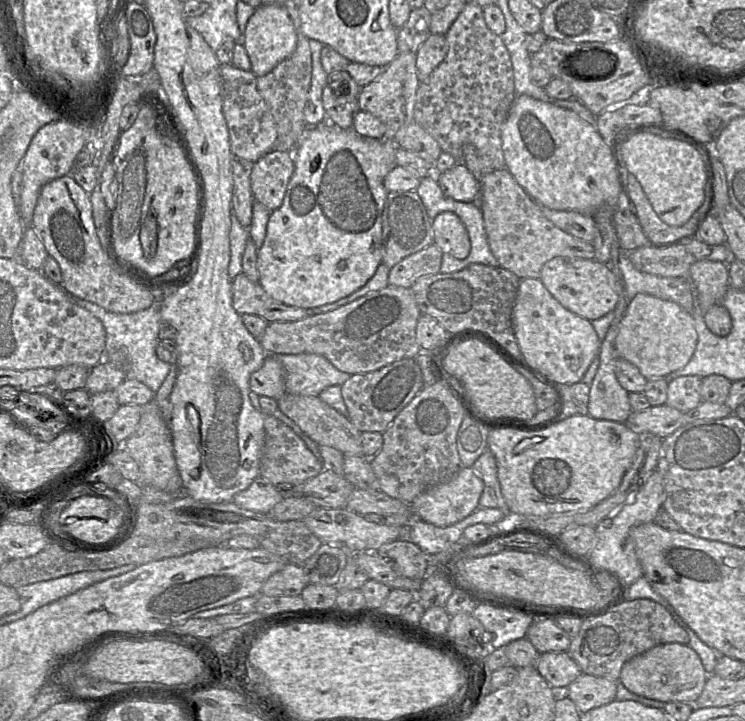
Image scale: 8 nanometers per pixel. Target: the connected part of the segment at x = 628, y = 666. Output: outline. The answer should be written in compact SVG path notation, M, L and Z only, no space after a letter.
M665 643L627 661L621 668L619 681L631 693L648 699L694 704L707 676L699 655L688 644Z

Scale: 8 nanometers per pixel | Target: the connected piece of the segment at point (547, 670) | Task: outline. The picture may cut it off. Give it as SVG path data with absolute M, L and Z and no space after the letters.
M567 651L541 653L536 668L551 687L568 687L582 674Z

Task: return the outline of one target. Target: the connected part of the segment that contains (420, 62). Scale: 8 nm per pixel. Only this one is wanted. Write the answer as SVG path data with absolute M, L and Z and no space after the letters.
M430 34L421 45L417 54L416 67L419 81L427 79L441 64L448 53L446 35Z

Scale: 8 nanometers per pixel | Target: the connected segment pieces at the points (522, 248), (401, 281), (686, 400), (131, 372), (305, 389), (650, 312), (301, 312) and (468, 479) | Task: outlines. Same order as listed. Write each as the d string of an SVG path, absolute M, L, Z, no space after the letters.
M505 168L479 180L481 212L490 250L499 266L520 279L540 279L543 265L555 257L594 259L592 243L578 239L549 221L537 204Z
M432 243L428 247L409 255L390 268L389 285L411 288L421 277L441 273L442 251Z
M679 376L669 380L666 405L680 412L696 408L701 402L702 378Z
M81 298L73 299L102 322L106 332L106 355L120 348L126 348L129 363L128 371L125 372L127 379L137 379L156 393L170 372L170 364L160 360L156 354L156 347L160 342L159 330L163 322L160 314L160 302L154 301L149 308L135 313L121 314L110 312Z
M274 354L285 373L287 393L319 396L329 386L342 386L351 374L338 370L327 358L319 354Z
M637 294L619 322L615 348L618 358L635 365L648 380L663 379L685 367L698 342L694 320L678 304L648 294Z
M241 272L232 280L232 304L240 314L253 314L262 317L268 323L275 321L297 321L309 316L309 310L285 305L268 295L258 282L253 282Z
M461 467L447 481L426 489L413 500L410 504L413 517L440 527L453 525L479 507L479 499L483 489L484 482L472 467Z

